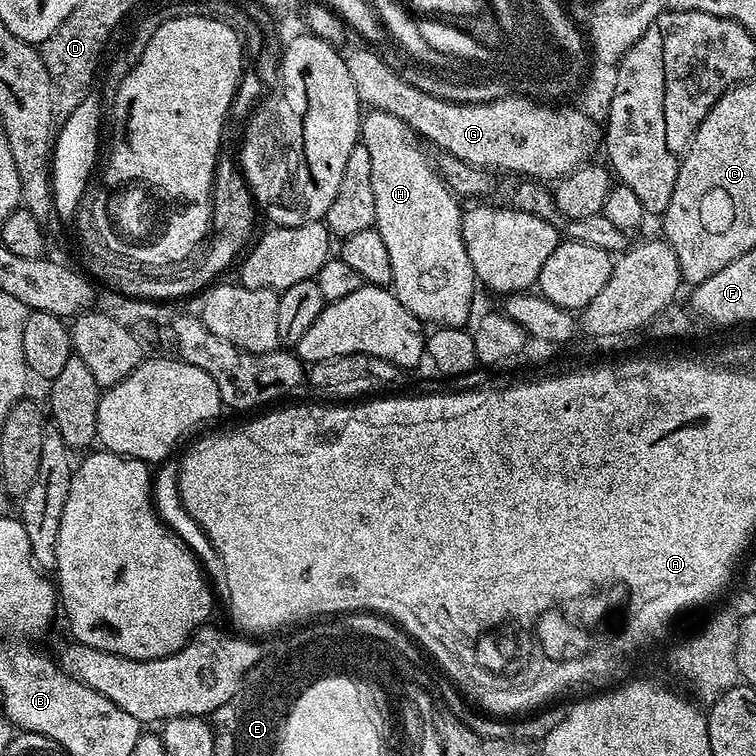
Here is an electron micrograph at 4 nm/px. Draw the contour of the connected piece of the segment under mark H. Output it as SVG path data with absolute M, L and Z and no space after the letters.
M365 111L360 121L360 140L370 150L375 230L382 234L382 242L386 242L390 253L391 291L422 322L446 328L465 327L478 281L462 240L461 201L440 175L437 165L433 161L431 164L427 154L416 145L417 137L406 122L386 112Z

